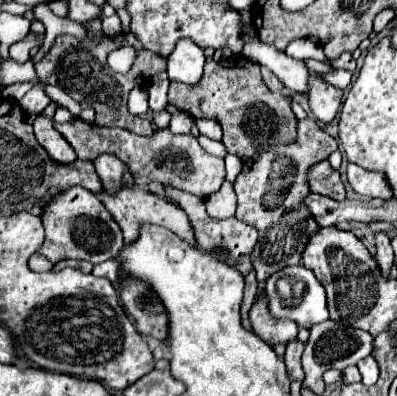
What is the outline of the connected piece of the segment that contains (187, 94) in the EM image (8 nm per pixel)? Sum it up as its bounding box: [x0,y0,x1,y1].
[168,57,298,161]

